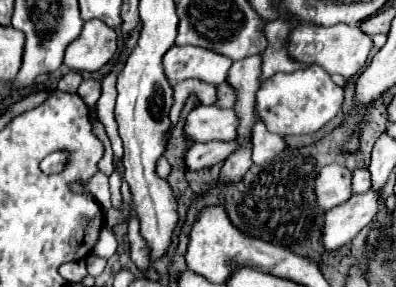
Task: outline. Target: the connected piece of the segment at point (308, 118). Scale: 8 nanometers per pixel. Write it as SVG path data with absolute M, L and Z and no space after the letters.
M320 65L294 73L276 73L256 93L256 109L268 127L278 135L306 135L320 131L332 121L344 103L344 89L338 87Z

